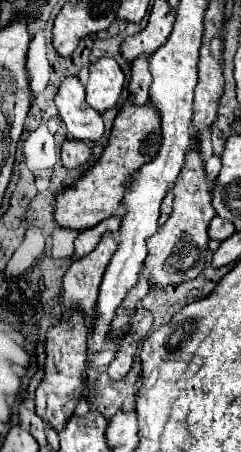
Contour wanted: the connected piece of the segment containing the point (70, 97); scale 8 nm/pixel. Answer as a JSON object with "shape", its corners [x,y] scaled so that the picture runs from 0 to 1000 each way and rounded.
{"shape":[[[307,168],[274,173],[224,226],[299,310],[398,314],[432,301],[440,283],[432,283],[423,257],[415,248],[398,248],[382,235],[357,230],[349,190],[332,186],[324,173]]]}

